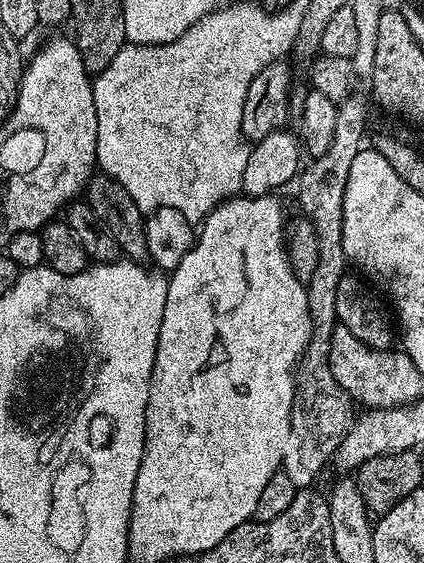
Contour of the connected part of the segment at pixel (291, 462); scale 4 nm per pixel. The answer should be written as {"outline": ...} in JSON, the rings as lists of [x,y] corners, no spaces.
{"outline":[[[351,95],[338,106],[336,135],[332,139],[332,147],[328,147],[324,155],[313,158],[309,162],[311,165],[306,165],[301,170],[296,181],[301,216],[308,218],[312,227],[316,227],[316,236],[320,239],[320,259],[316,263],[316,272],[312,274],[310,281],[305,282],[314,334],[310,336],[306,352],[296,369],[290,442],[281,467],[281,472],[286,473],[296,487],[313,486],[310,484],[321,475],[322,468],[331,464],[334,452],[340,447],[355,416],[355,406],[350,396],[346,394],[344,387],[340,387],[340,383],[336,383],[330,370],[328,347],[334,326],[339,324],[336,315],[336,291],[340,288],[340,279],[348,273],[348,262],[342,246],[344,187],[348,187],[348,170],[352,168],[352,159],[356,159],[356,155],[364,147],[362,136],[365,133],[366,109],[357,95]]]}

